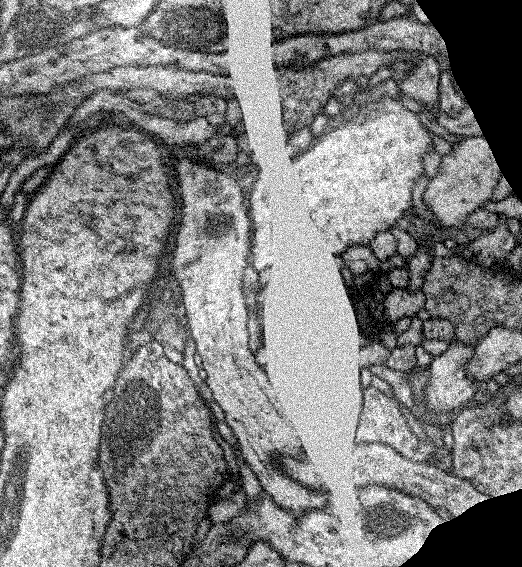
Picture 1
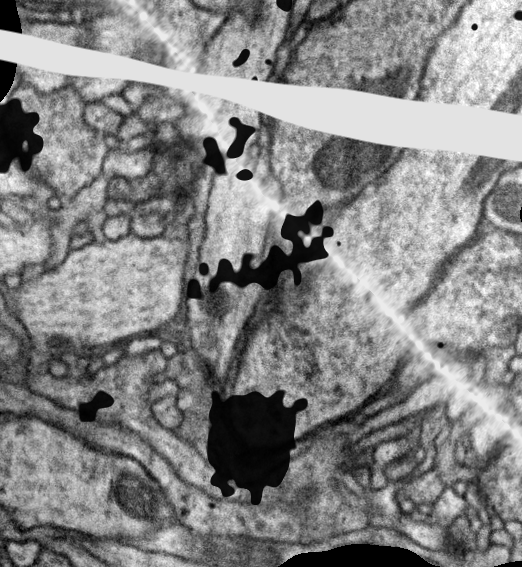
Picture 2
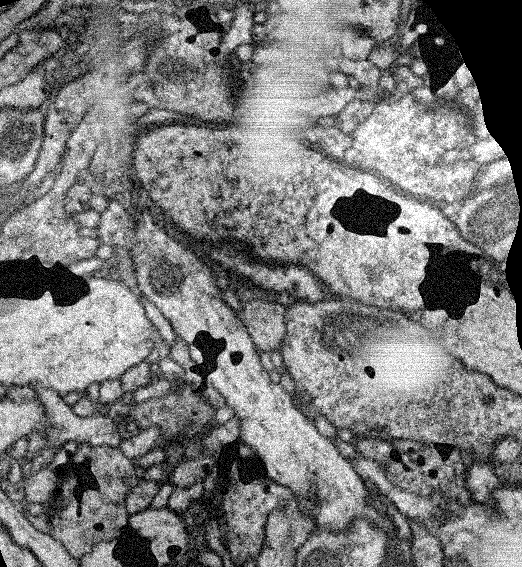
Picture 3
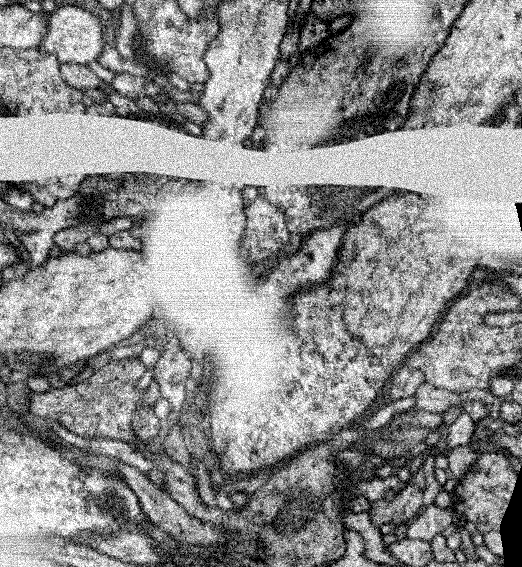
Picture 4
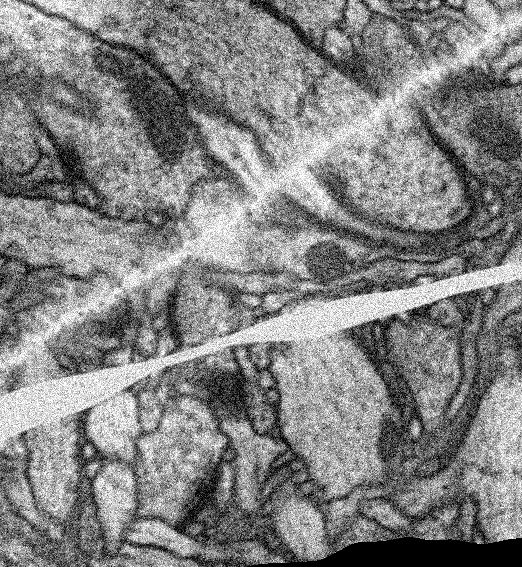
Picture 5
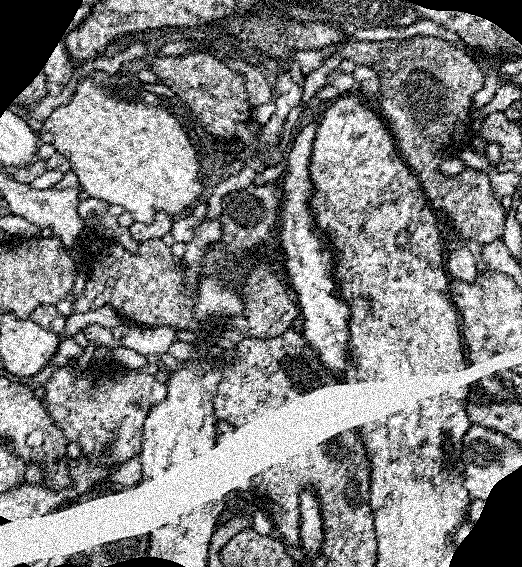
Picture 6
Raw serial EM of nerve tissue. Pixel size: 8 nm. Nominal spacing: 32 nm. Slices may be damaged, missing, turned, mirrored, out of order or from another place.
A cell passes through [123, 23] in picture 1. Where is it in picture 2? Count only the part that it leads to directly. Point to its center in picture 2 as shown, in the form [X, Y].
[175, 540]

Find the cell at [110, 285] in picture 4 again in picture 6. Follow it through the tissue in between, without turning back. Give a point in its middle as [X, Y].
[129, 150]

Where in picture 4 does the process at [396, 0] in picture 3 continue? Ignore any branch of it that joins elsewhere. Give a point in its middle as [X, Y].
[491, 496]

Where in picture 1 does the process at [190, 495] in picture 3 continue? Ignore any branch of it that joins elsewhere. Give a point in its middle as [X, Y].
[423, 359]

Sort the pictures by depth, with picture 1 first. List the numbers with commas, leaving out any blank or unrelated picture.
1, 2, 3, 4, 5, 6

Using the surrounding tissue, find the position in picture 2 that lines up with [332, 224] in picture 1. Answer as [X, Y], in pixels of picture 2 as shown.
[150, 262]

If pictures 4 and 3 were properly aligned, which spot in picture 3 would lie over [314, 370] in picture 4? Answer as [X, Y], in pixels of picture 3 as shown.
[258, 189]

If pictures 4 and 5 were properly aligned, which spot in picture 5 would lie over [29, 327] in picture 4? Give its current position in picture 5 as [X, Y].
[355, 448]

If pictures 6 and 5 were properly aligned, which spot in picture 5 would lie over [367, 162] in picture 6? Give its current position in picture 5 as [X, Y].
[421, 171]

